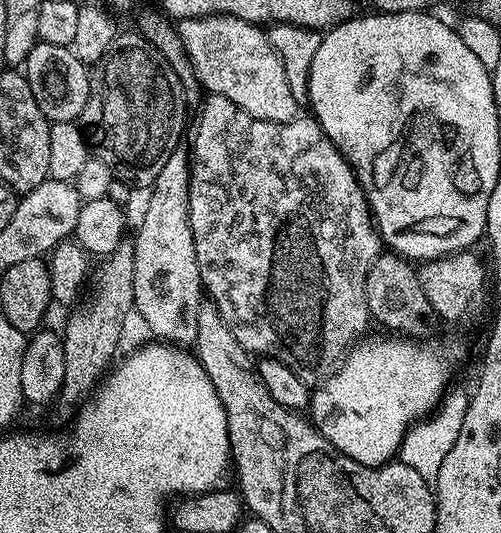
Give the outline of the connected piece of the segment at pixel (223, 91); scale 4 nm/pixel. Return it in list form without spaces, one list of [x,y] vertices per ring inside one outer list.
[[[192,16],[182,19],[176,25],[176,30],[181,36],[185,55],[190,59],[197,80],[206,93],[227,98],[247,114],[267,122],[286,124],[298,119],[299,106],[291,94],[291,86],[287,86],[283,62],[279,54],[275,54],[264,27],[249,24],[234,16]]]

